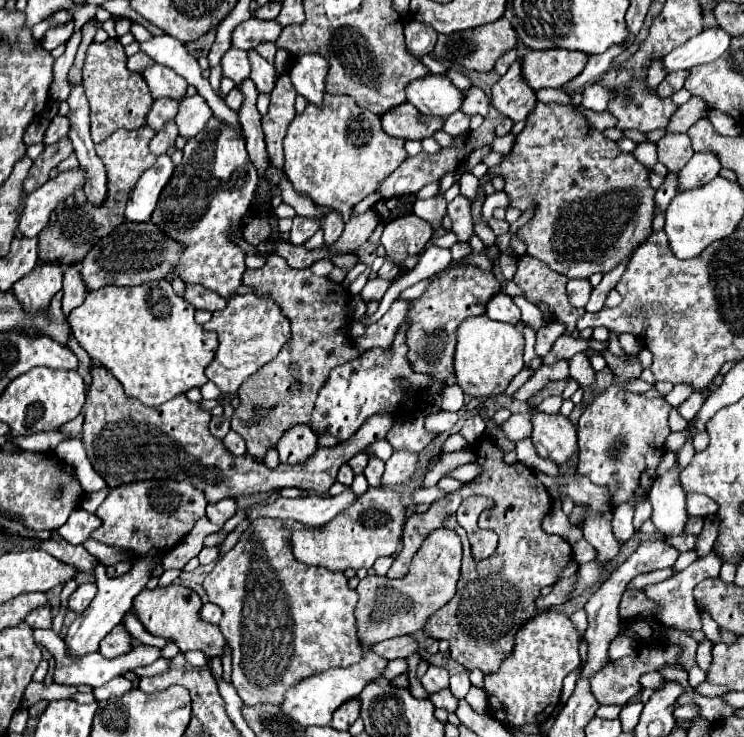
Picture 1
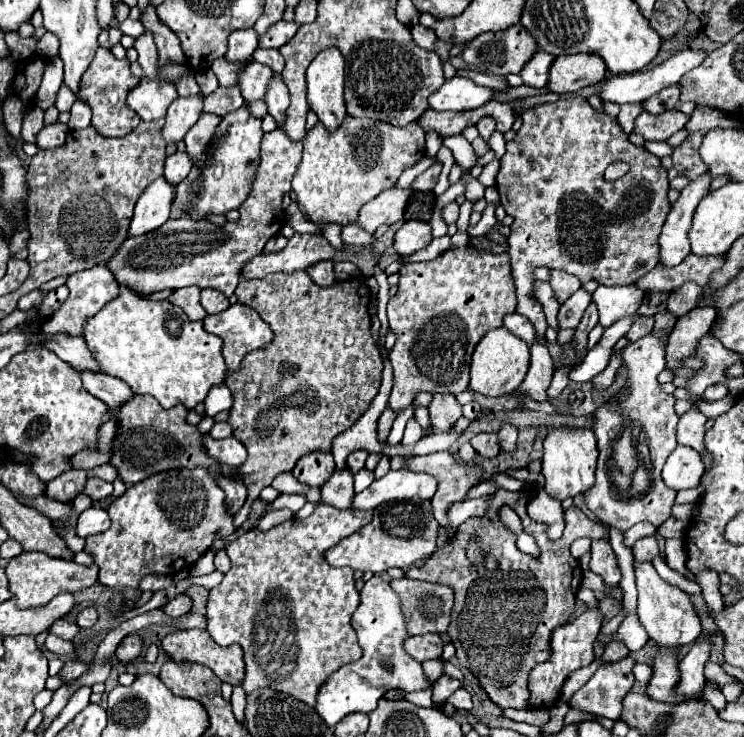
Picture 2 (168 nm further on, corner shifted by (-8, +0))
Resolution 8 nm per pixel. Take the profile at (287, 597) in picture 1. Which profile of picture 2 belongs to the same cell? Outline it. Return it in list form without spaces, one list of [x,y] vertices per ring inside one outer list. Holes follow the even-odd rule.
[[[317,506],[315,512],[305,518],[305,520],[287,520],[267,532],[255,532],[255,530],[249,530],[245,532],[243,536],[239,536],[237,540],[233,540],[229,546],[227,546],[227,554],[231,558],[231,570],[225,574],[223,582],[215,588],[209,590],[209,598],[207,598],[207,632],[211,634],[211,638],[217,642],[217,644],[239,644],[245,652],[245,664],[247,664],[247,674],[245,674],[245,680],[243,680],[243,690],[249,694],[261,686],[269,686],[273,690],[279,690],[279,692],[285,692],[309,706],[315,706],[315,694],[319,692],[319,686],[323,686],[323,682],[329,678],[329,674],[333,674],[335,670],[339,670],[339,666],[345,666],[345,664],[351,664],[351,662],[357,662],[361,656],[363,656],[363,650],[361,646],[357,644],[357,636],[355,636],[355,630],[351,626],[351,614],[353,610],[359,606],[359,592],[355,590],[355,578],[354,571],[349,567],[333,568],[325,562],[323,554],[341,542],[343,536],[351,536],[355,530],[363,528],[367,522],[371,522],[375,510],[337,510],[333,506]]]

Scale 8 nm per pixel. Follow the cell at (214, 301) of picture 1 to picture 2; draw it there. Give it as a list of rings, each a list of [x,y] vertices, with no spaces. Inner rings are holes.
[[[207,288],[207,290],[201,290],[201,306],[205,308],[207,314],[219,314],[219,312],[227,310],[231,304],[223,294]]]

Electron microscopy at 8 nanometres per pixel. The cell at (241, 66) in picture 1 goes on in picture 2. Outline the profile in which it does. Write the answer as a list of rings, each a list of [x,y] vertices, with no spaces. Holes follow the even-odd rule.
[[[249,62],[239,74],[239,88],[245,102],[263,100],[267,94],[267,86],[271,82],[271,70],[267,66],[259,66],[259,62]]]

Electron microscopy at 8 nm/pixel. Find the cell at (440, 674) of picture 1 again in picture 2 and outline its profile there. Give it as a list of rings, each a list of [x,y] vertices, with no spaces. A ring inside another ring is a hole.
[[[443,674],[435,684],[433,684],[433,704],[435,706],[443,706],[447,702],[447,698],[459,688],[459,680]]]

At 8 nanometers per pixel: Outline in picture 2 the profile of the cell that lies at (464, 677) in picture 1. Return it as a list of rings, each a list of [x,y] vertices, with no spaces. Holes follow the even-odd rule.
[[[459,688],[451,698],[449,702],[455,706],[455,710],[471,710],[471,694],[465,690],[465,688]]]

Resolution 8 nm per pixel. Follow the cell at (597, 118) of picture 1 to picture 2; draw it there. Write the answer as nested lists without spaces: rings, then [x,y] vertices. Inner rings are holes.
[[[625,104],[625,106],[621,106],[621,112],[619,112],[619,116],[617,116],[619,126],[621,126],[627,134],[631,134],[631,132],[633,132],[633,122],[635,122],[635,118],[637,118],[641,112],[643,112],[641,104]]]

